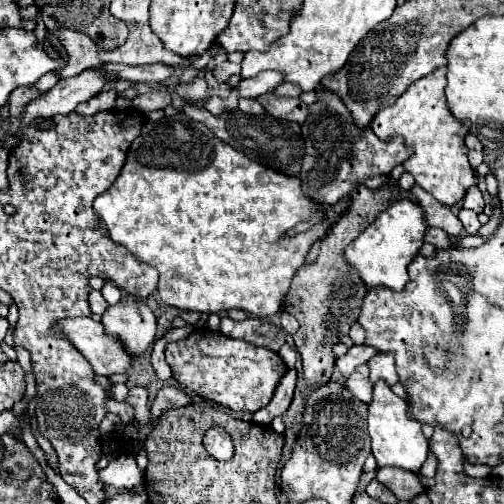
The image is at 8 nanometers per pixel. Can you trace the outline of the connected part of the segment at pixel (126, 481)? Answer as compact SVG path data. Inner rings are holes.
M119 455L115 461L111 461L105 469L101 469L101 481L107 487L119 487L119 489L137 489L143 485L143 471L137 467L133 455Z

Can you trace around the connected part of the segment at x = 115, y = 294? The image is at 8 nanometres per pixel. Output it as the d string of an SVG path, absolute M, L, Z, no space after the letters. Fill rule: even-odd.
M106 281L101 289L104 299L109 305L115 305L121 299L121 290L110 281Z

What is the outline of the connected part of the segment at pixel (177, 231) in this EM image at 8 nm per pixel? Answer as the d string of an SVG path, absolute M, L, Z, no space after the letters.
M185 115L165 117L159 123L147 121L141 135L133 141L115 183L93 201L93 209L105 221L111 239L159 271L157 291L167 305L199 313L241 309L255 317L273 317L279 311L283 295L289 291L297 269L305 263L309 249L329 233L331 223L347 207L349 199L341 199L341 203L325 210L321 223L287 237L291 227L307 221L315 211L323 211L323 207L305 197L297 177L265 169L261 163L229 147L229 143L221 143L203 123L191 121Z

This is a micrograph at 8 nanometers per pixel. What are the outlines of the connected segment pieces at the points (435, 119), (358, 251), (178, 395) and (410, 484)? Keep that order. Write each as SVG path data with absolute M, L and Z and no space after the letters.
M437 69L425 75L421 81L415 81L407 91L389 107L381 109L371 121L371 129L379 139L389 139L395 135L405 137L407 147L413 149L413 155L403 163L417 185L431 193L441 205L455 205L465 197L465 191L477 185L477 173L467 161L467 147L463 143L469 127L461 119L453 117L445 101L445 69Z
M399 199L393 205L389 205L387 211L383 211L347 249L345 259L355 265L365 285L385 285L393 291L401 291L405 283L409 281L407 267L417 257L419 249L423 247L425 231L429 229L427 219L421 215L421 207L413 203L411 199Z
M165 385L163 389L159 389L159 393L155 395L155 401L151 405L151 415L153 415L153 427L157 425L157 419L163 415L163 411L167 409L175 409L175 407L185 407L191 403L191 397L175 387L175 385Z
M381 467L377 471L377 479L393 491L397 501L411 501L417 495L425 493L427 489L423 487L421 479L413 471L405 471L399 467Z

